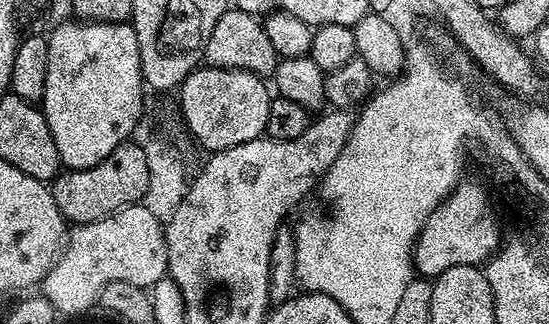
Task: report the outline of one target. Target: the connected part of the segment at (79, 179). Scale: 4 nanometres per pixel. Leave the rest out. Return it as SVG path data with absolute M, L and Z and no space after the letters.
M135 141L118 145L110 157L102 157L98 165L90 165L86 169L70 171L61 170L51 180L50 190L54 197L54 205L64 214L69 224L79 225L93 223L121 211L124 207L139 204L145 198L147 186L150 184L150 170L146 154Z

